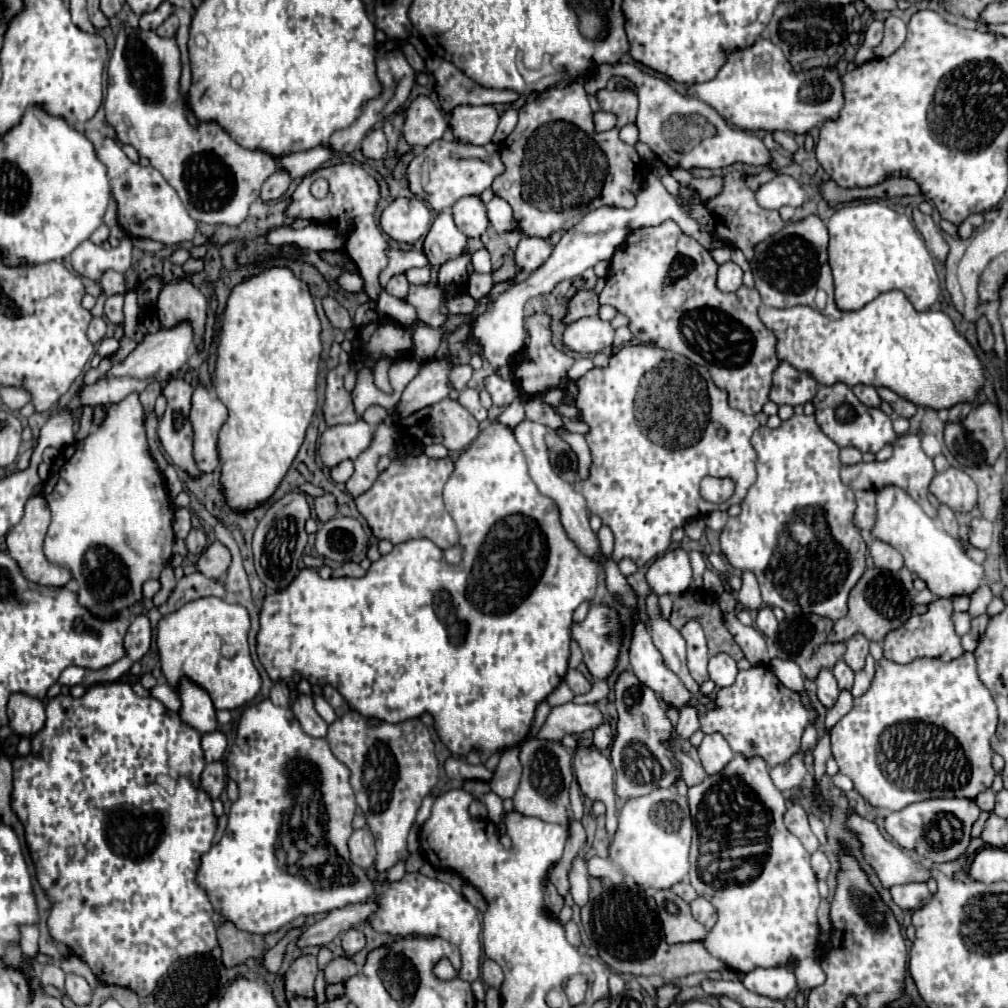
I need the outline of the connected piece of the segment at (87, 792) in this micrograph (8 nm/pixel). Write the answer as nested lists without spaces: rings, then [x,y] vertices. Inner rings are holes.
[[[110,682],[110,684],[96,684],[86,690],[82,698],[72,696],[56,696],[46,706],[46,726],[32,736],[30,754],[12,760],[14,768],[14,788],[12,788],[12,810],[16,812],[18,820],[24,824],[26,844],[30,850],[30,858],[36,868],[36,878],[40,886],[48,892],[52,900],[52,914],[48,918],[50,934],[56,942],[62,942],[70,948],[74,956],[84,960],[94,976],[102,984],[116,984],[134,990],[140,998],[150,996],[156,988],[158,980],[168,972],[168,968],[178,958],[188,958],[194,954],[206,954],[218,946],[216,940],[216,926],[212,922],[214,908],[206,896],[206,892],[196,884],[196,872],[200,868],[200,858],[212,846],[212,838],[216,832],[216,816],[212,812],[210,796],[198,786],[198,776],[204,770],[204,754],[200,748],[200,732],[180,720],[178,712],[168,710],[156,698],[140,698],[130,684],[126,682]],[[170,776],[176,780],[176,792],[168,794],[156,778]]]

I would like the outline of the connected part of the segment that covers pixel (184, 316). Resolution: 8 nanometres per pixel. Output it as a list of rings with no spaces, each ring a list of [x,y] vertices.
[[[176,278],[172,282],[166,282],[156,302],[162,328],[170,328],[182,320],[190,320],[196,334],[194,342],[198,348],[202,348],[206,308],[206,296],[188,278]]]

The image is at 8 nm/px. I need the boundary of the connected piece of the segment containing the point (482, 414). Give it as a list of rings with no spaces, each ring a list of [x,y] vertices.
[[[472,388],[462,390],[458,402],[460,402],[478,422],[486,420],[486,408],[484,408],[484,406],[480,404],[480,400],[478,400],[478,390],[472,390]]]

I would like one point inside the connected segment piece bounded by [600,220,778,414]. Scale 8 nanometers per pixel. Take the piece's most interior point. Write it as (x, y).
(664, 281)

